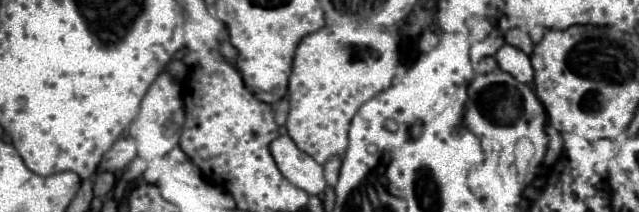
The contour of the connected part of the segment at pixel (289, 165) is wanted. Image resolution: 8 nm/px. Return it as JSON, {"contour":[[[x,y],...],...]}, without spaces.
{"contour":[[[277,136],[269,150],[281,174],[291,184],[305,190],[307,194],[321,194],[325,190],[327,182],[323,178],[323,166],[317,164],[309,154],[301,152],[289,136]]]}

